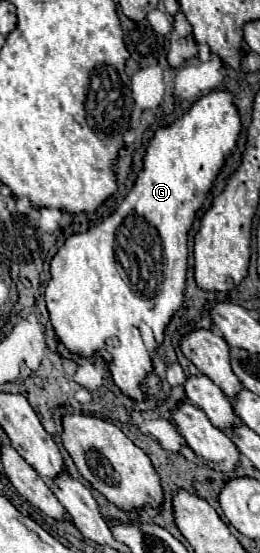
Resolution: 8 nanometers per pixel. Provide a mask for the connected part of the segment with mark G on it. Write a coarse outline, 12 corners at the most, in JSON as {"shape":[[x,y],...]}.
{"shape":[[229,91],[153,135],[119,209],[51,259],[71,353],[145,399],[189,229],[235,151]]}

